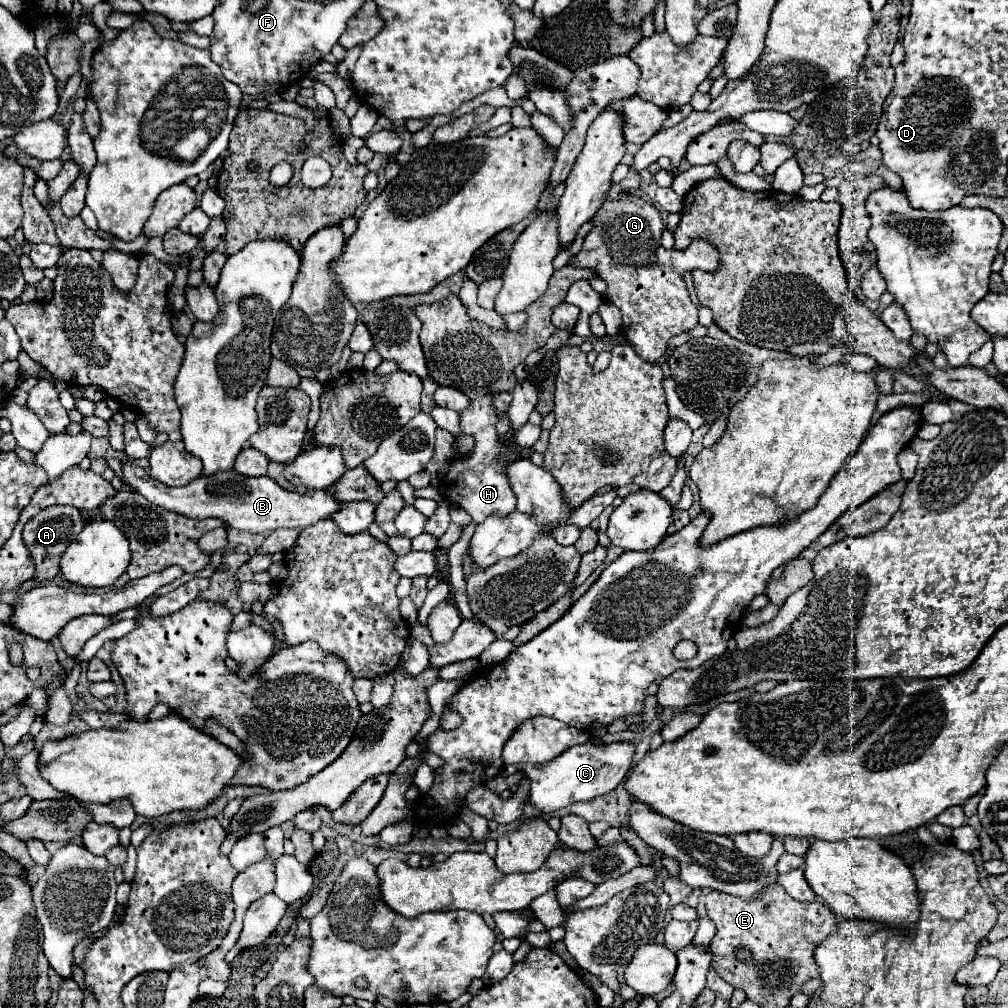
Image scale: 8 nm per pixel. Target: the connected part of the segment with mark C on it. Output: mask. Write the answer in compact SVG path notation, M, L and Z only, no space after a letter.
M586 742L582 746L574 746L574 748L566 750L552 764L544 764L544 766L538 766L538 768L534 768L534 764L524 764L522 770L532 780L530 802L540 814L554 814L554 812L558 812L558 810L562 810L570 804L588 802L596 796L608 794L626 776L628 768L630 768L632 754L634 754L632 744L616 742L616 744L594 746L594 744Z

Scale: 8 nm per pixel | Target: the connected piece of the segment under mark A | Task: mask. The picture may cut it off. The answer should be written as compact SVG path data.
M50 506L50 508L44 508L32 520L26 522L22 538L24 538L24 544L26 544L32 560L34 560L34 566L36 566L34 580L46 582L46 580L52 580L60 572L58 562L60 562L62 552L82 532L84 526L86 526L86 522L84 522L82 514L80 514L80 510L74 508L74 506Z

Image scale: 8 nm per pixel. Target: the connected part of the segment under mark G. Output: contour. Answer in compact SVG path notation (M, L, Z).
M638 196L628 200L604 200L602 208L594 214L594 220L600 222L588 232L584 246L578 256L572 258L572 264L594 268L596 274L606 280L608 288L604 298L620 308L624 338L644 362L654 364L666 354L670 338L698 326L698 308L692 304L686 290L684 272L704 270L704 266L716 266L717 269L721 254L704 240L700 240L698 250L666 250L660 242L660 236L666 230L660 212Z

